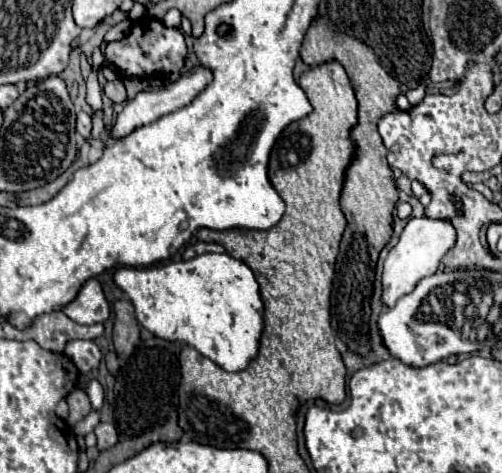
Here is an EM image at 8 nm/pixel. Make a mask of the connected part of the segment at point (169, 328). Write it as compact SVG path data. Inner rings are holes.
M202 254L192 260L167 262L150 268L118 268L114 282L132 300L136 320L158 338L168 342L184 342L228 372L244 370L258 356L264 332L264 302L252 270L242 260L228 254Z

